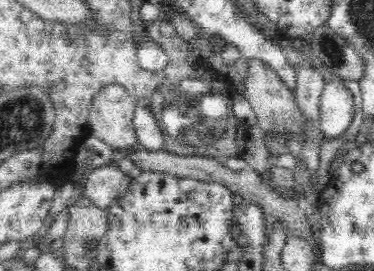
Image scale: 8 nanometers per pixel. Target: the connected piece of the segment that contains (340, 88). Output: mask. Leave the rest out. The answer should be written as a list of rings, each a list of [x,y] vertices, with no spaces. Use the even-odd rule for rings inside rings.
[[[327,83],[320,99],[320,129],[325,140],[338,138],[351,125],[354,113],[353,95],[343,83]]]

